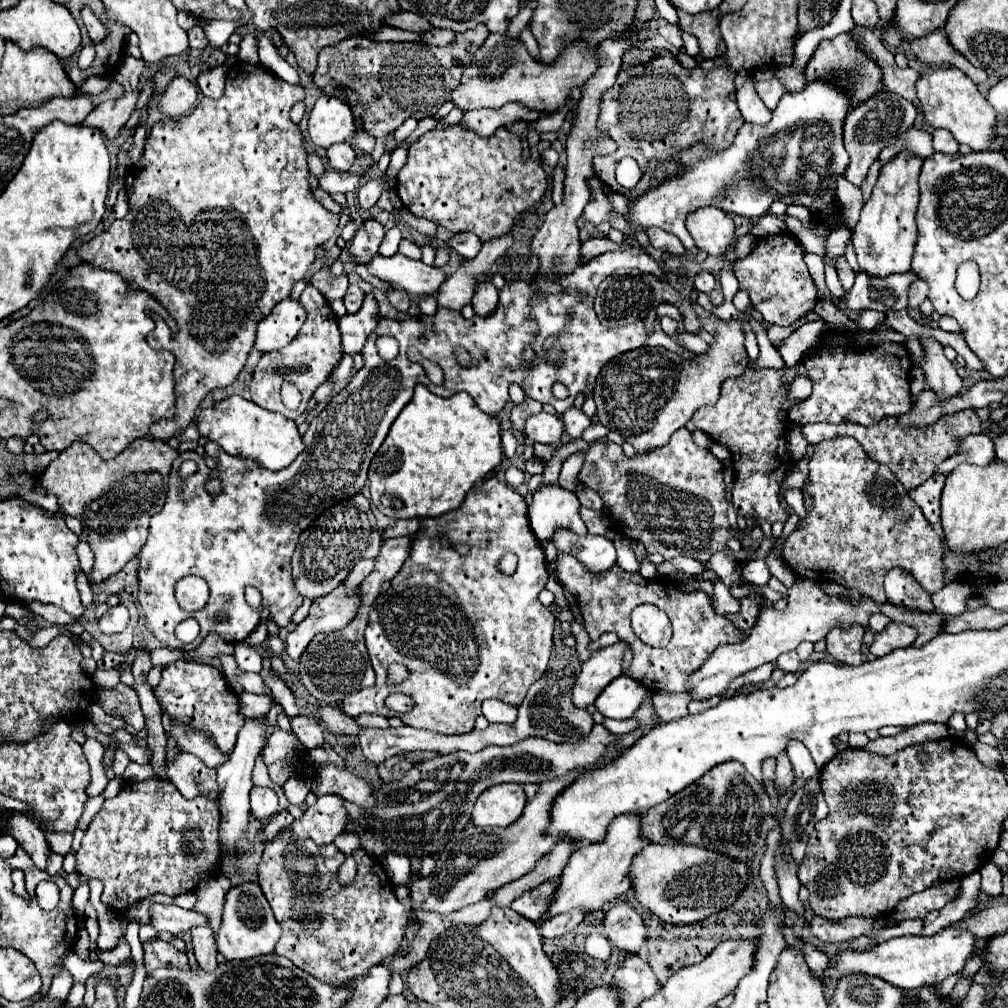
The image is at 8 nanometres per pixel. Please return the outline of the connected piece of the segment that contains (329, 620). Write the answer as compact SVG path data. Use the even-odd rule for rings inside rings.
M344 582L330 594L324 594L324 598L316 598L310 606L308 616L286 638L288 656L292 660L298 660L306 650L308 642L316 634L334 632L348 626L356 616L358 606L360 606L360 588L348 594L344 590Z

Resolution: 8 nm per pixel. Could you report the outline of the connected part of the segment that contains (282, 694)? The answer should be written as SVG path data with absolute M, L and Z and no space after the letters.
M269 679L269 688L273 697L279 701L279 704L288 716L294 717L299 714L295 697L283 681L280 679Z

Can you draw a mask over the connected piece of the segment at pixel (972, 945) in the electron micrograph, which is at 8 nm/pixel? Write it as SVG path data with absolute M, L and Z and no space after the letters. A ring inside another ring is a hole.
M944 928L934 936L900 936L884 944L868 946L866 950L840 950L834 964L828 968L828 980L838 980L850 974L872 974L898 988L916 990L922 986L936 986L944 978L962 972L968 958L978 954L976 938L964 928Z

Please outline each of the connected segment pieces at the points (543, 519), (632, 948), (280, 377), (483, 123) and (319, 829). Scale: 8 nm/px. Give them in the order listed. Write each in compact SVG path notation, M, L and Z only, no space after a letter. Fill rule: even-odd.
M540 486L534 492L534 504L528 510L528 520L538 540L550 538L558 528L572 530L574 534L586 534L586 526L578 514L578 498L574 492L562 486Z
M614 902L606 912L604 930L608 940L628 954L640 952L646 940L646 926L640 914L626 902Z
M306 286L305 290L300 296L300 302L302 306L306 308L308 316L306 316L306 322L304 326L300 328L298 336L284 348L280 350L274 350L272 354L262 354L256 370L254 370L254 376L252 376L252 382L250 382L250 396L252 396L252 402L254 404L260 404L264 410L270 410L270 412L280 412L284 414L288 420L294 420L298 418L304 410L306 410L306 404L308 400L312 398L314 390L324 384L328 380L328 376L332 374L332 370L338 366L338 362L342 360L342 342L340 342L340 330L338 330L338 322L336 322L336 314L332 312L330 304L323 298L324 296L314 286ZM282 382L294 382L298 386L298 390L302 392L302 402L298 406L298 410L288 410L282 400L280 400L280 386Z
M506 104L500 110L490 110L490 108L480 108L480 110L468 110L464 112L462 120L458 126L464 126L464 130L474 130L474 134L480 136L492 136L500 126L508 126L516 120L538 120L540 112L528 110L522 104Z
M320 796L316 804L308 806L300 818L290 824L290 834L296 838L310 838L318 846L330 844L346 826L346 810L338 796Z

